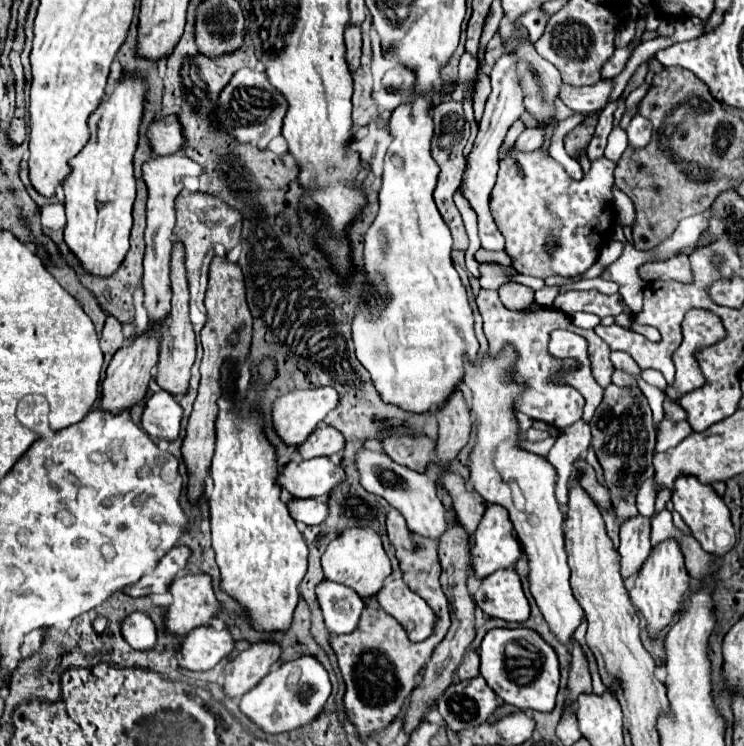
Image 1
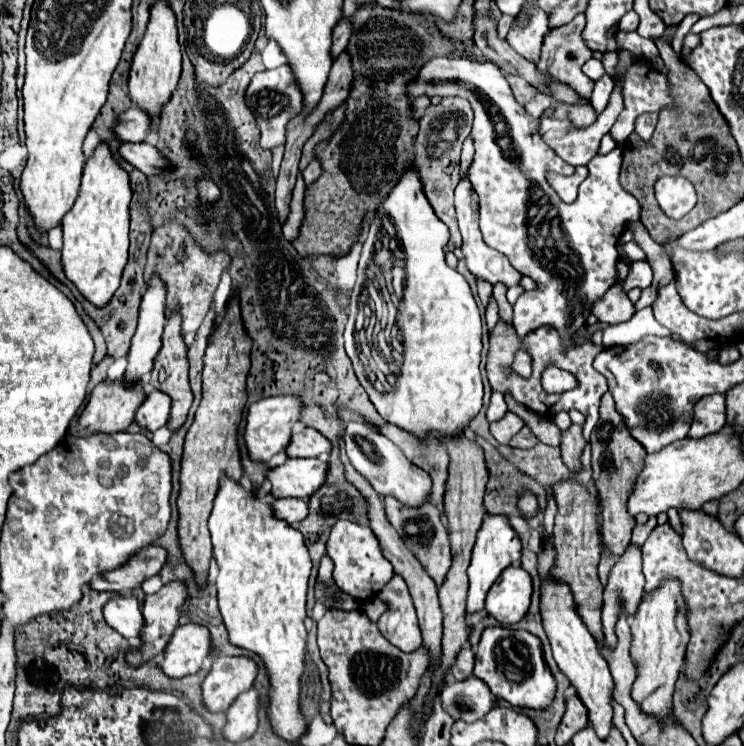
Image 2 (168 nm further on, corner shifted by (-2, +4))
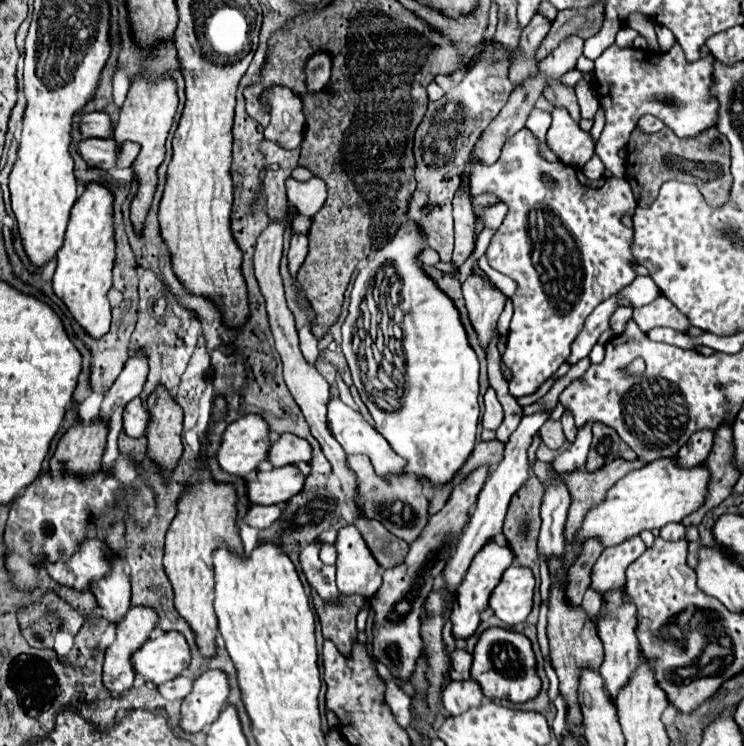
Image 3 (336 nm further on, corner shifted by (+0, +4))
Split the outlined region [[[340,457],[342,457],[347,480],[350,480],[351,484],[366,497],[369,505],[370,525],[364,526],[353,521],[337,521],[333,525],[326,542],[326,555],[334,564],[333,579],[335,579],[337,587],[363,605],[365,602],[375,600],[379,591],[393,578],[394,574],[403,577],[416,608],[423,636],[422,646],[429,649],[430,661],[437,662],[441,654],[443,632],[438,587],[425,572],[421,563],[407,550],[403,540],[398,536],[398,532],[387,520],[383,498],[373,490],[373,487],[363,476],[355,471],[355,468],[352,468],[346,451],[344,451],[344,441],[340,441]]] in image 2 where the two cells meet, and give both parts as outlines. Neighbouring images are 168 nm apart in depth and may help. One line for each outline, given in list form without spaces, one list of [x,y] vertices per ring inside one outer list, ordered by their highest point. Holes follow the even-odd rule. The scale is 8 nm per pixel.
[[[340,441],[340,457],[342,457],[347,480],[350,480],[351,484],[353,484],[355,488],[358,488],[359,492],[362,492],[363,496],[366,497],[369,505],[368,515],[370,520],[370,528],[373,530],[375,536],[377,536],[377,539],[379,539],[383,556],[385,556],[385,558],[387,558],[387,560],[389,560],[389,562],[391,562],[393,565],[394,574],[403,577],[405,583],[409,587],[409,593],[413,598],[423,636],[422,646],[426,646],[426,648],[429,649],[430,661],[437,662],[441,654],[443,632],[442,612],[439,605],[438,587],[435,585],[434,580],[428,576],[427,572],[425,572],[423,566],[421,566],[421,563],[419,563],[419,561],[415,559],[415,556],[413,556],[413,554],[407,550],[403,540],[398,536],[398,532],[395,531],[395,528],[393,528],[391,523],[389,523],[389,520],[387,520],[383,498],[380,497],[375,490],[373,490],[373,487],[368,484],[367,480],[365,480],[363,476],[355,471],[355,468],[352,468],[352,464],[346,456],[346,451],[344,451],[344,441]]]
[[[337,521],[326,542],[326,555],[334,564],[332,576],[337,587],[362,605],[375,600],[379,591],[394,575],[393,565],[383,556],[379,539],[370,525],[364,526],[353,521]]]

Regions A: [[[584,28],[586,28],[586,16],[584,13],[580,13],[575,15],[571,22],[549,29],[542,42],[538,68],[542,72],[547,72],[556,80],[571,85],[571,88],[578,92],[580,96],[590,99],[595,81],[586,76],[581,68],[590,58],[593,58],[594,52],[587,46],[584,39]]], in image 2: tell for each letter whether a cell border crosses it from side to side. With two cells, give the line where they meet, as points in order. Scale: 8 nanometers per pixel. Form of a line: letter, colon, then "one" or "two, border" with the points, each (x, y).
A: one

